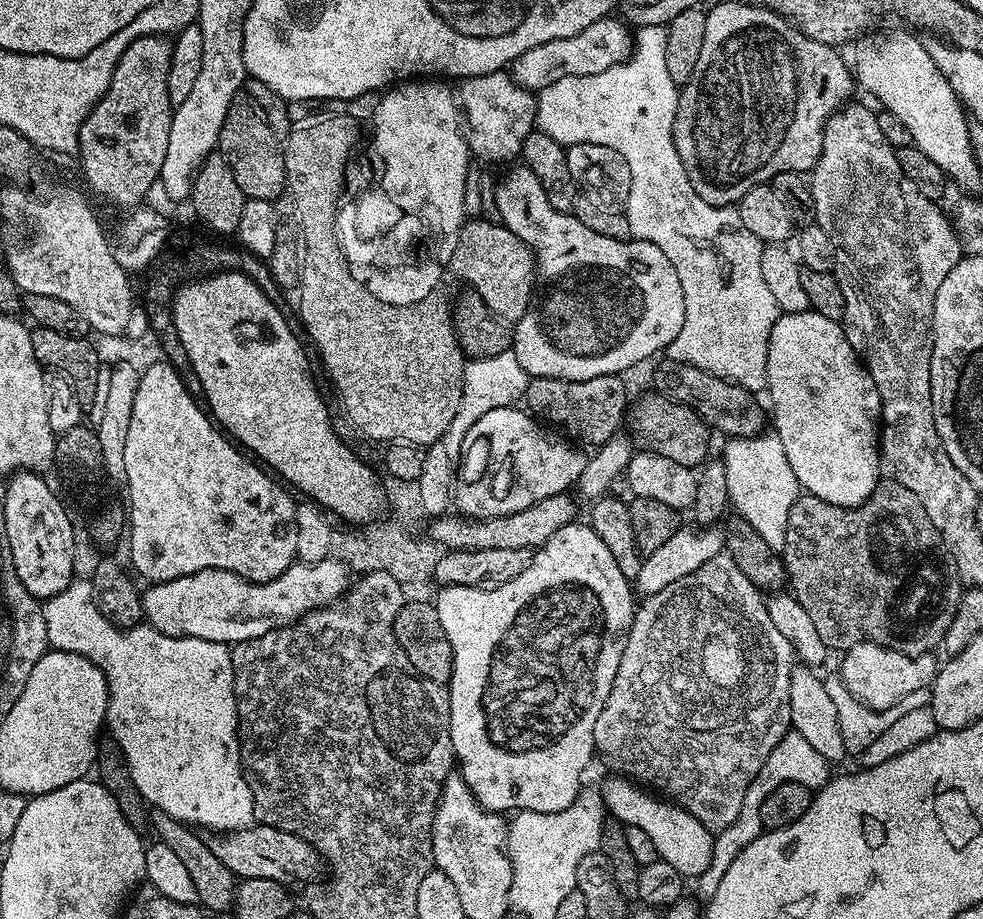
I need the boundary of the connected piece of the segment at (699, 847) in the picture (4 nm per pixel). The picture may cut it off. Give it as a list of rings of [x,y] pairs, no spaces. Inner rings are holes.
[[[615,774],[607,778],[609,780],[605,784],[599,785],[599,790],[607,815],[613,821],[624,826],[638,826],[638,830],[645,832],[650,837],[650,842],[654,842],[657,857],[670,862],[670,866],[674,866],[674,870],[686,878],[698,877],[702,870],[706,870],[706,866],[710,866],[714,836],[706,826],[702,826],[702,822],[698,822],[698,818],[694,818],[685,808],[677,808],[667,799],[627,778]]]

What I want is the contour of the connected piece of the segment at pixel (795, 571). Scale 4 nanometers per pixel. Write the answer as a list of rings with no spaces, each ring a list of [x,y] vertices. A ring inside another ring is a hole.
[[[881,482],[876,485],[870,498],[866,498],[866,502],[862,502],[856,508],[834,506],[817,496],[801,494],[793,499],[790,506],[790,518],[783,520],[782,528],[784,528],[782,559],[786,571],[787,587],[790,589],[791,595],[795,596],[802,606],[802,610],[806,610],[806,614],[810,614],[810,619],[814,621],[814,626],[818,629],[819,637],[822,638],[822,642],[828,649],[847,650],[856,644],[870,642],[871,644],[881,644],[890,650],[898,650],[907,656],[923,656],[943,645],[946,630],[950,626],[950,622],[954,622],[956,611],[960,605],[962,581],[957,576],[955,568],[952,567],[948,551],[944,549],[944,543],[938,530],[934,530],[934,522],[930,522],[926,510],[922,510],[922,502],[918,502],[918,498],[914,494],[910,494],[910,490],[906,490],[906,486]]]

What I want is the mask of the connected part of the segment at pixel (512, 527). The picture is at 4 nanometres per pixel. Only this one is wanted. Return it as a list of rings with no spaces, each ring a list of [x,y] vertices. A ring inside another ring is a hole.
[[[559,492],[550,498],[533,500],[526,510],[518,510],[505,516],[486,516],[483,518],[465,518],[463,515],[445,514],[437,516],[426,529],[427,535],[444,550],[477,552],[478,550],[526,550],[541,548],[562,526],[573,523],[576,516],[575,495]]]

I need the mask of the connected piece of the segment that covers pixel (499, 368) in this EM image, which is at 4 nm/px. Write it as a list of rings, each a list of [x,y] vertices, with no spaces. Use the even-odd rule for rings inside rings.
[[[511,350],[494,358],[469,359],[465,363],[462,402],[458,406],[458,414],[454,414],[454,422],[450,422],[450,430],[443,441],[452,461],[461,459],[470,426],[474,426],[474,422],[478,422],[482,414],[490,414],[490,410],[515,405],[528,388],[529,379],[528,371],[520,365],[516,353]]]

